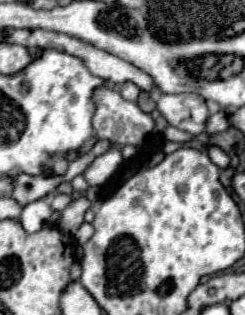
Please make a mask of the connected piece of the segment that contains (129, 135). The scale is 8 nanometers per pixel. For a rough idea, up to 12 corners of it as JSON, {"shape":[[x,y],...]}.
{"shape":[[112,86],[94,92],[98,138],[142,144],[156,122]]}

